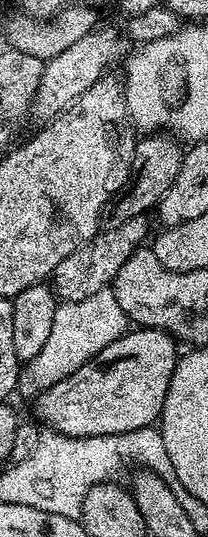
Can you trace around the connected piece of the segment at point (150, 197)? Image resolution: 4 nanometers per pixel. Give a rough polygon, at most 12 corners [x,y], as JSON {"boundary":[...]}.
{"boundary":[[142,135],[130,178],[102,208],[111,229],[149,214],[175,182],[183,146]]}

